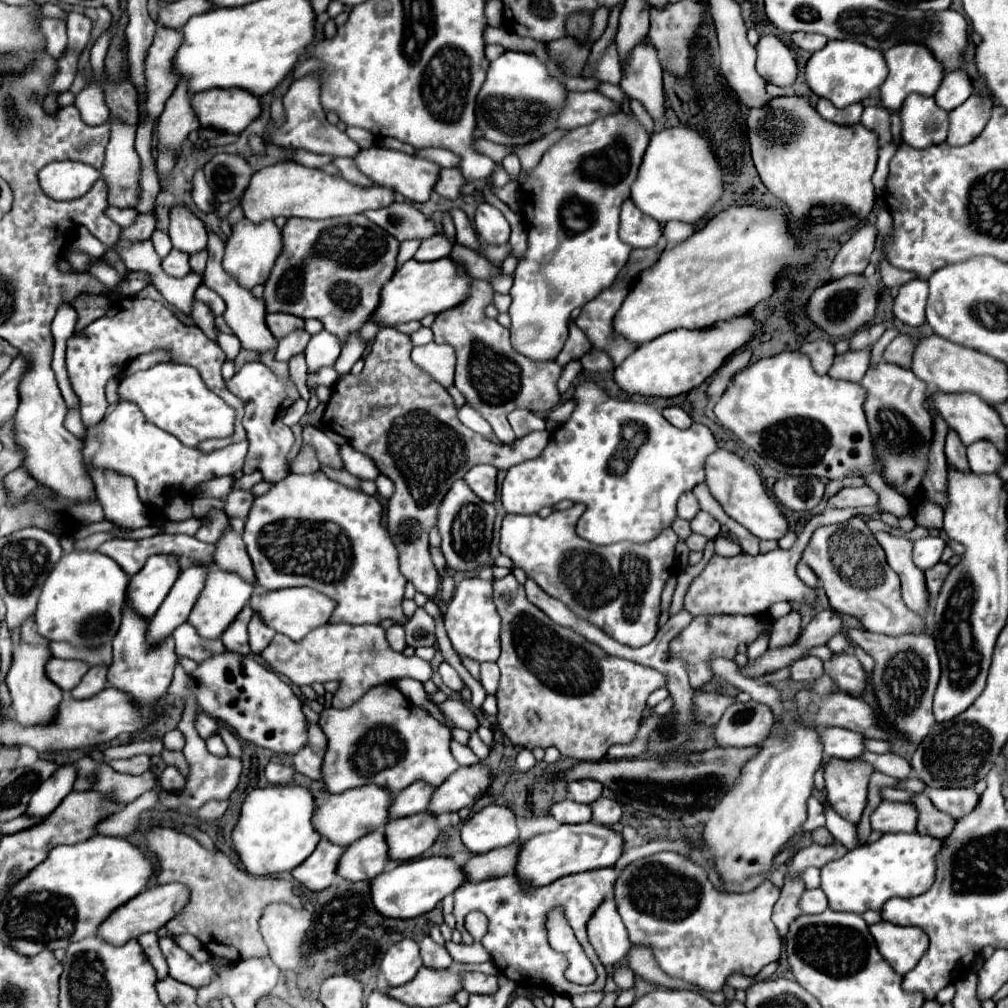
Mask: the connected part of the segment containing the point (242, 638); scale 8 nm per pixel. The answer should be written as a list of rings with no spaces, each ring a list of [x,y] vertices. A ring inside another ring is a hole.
[[[249,605],[243,607],[243,611],[235,617],[235,621],[227,627],[227,631],[221,635],[221,641],[227,651],[239,651],[243,655],[249,655],[249,641],[247,641],[247,623],[251,619],[253,611]]]

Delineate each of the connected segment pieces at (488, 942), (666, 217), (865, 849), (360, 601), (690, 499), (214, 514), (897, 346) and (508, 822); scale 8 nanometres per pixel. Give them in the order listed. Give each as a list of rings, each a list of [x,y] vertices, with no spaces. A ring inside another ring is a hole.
[[[603,869],[603,871],[585,871],[579,875],[565,875],[563,879],[557,879],[551,885],[537,887],[533,893],[523,891],[519,877],[515,875],[505,875],[497,879],[487,879],[479,883],[465,883],[455,891],[455,919],[457,919],[457,929],[463,935],[463,943],[473,943],[473,937],[465,929],[465,917],[471,911],[483,911],[485,917],[489,919],[489,929],[483,937],[485,949],[491,953],[493,963],[497,965],[499,973],[515,981],[517,985],[525,987],[547,987],[553,989],[553,993],[559,995],[581,995],[589,991],[601,991],[605,987],[607,971],[599,963],[589,939],[587,939],[587,921],[593,917],[597,907],[607,899],[607,895],[613,891],[613,883],[617,879],[615,869]],[[553,907],[561,907],[567,915],[567,921],[571,929],[575,931],[577,941],[581,943],[585,955],[591,959],[591,963],[597,969],[597,981],[591,985],[575,985],[569,983],[564,977],[564,970],[567,961],[559,953],[551,949],[547,941],[547,913]]]
[[[673,127],[673,129],[663,129],[659,133],[651,135],[651,143],[649,143],[643,163],[639,167],[639,175],[631,187],[631,199],[645,215],[651,215],[659,223],[667,223],[673,219],[685,221],[685,223],[697,223],[721,199],[721,195],[723,195],[721,167],[713,155],[713,151],[709,149],[709,143],[697,131],[687,129],[687,127]]]
[[[887,833],[871,845],[861,845],[847,851],[841,859],[829,861],[821,869],[821,889],[835,911],[865,913],[881,911],[883,903],[891,897],[915,897],[925,893],[935,881],[937,855],[943,841],[919,833]]]
[[[321,471],[309,475],[289,473],[285,479],[277,481],[267,495],[255,499],[255,507],[249,511],[245,521],[243,541],[253,561],[255,581],[267,591],[285,587],[311,587],[331,597],[337,601],[337,607],[329,623],[377,625],[383,619],[393,619],[404,625],[409,621],[401,607],[407,579],[399,571],[397,547],[387,529],[381,525],[381,519],[383,507],[375,497],[331,481]]]
[[[689,491],[687,495],[681,495],[681,499],[679,499],[679,507],[677,507],[677,515],[681,517],[681,519],[687,519],[687,521],[691,521],[691,519],[695,519],[695,515],[701,511],[701,507],[699,507],[699,501],[695,499],[695,495]]]
[[[209,509],[207,517],[203,517],[199,531],[195,533],[195,537],[199,541],[205,543],[215,543],[215,539],[219,539],[219,535],[223,535],[223,531],[229,527],[229,519],[227,515],[223,515],[221,509]]]
[[[897,335],[885,349],[885,361],[887,363],[895,363],[903,369],[909,369],[911,367],[911,357],[913,357],[913,349],[915,349],[915,343],[905,337],[905,335]]]
[[[487,805],[471,815],[461,827],[463,845],[475,853],[487,853],[497,847],[511,845],[519,839],[519,829],[511,809],[501,805]]]

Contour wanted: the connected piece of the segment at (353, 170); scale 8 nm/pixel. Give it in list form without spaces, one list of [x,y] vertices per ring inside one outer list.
[[[337,157],[337,159],[333,161],[333,165],[341,169],[341,175],[343,175],[345,181],[349,181],[349,183],[353,183],[353,185],[359,185],[359,187],[367,187],[367,185],[371,187],[371,185],[373,185],[373,181],[367,179],[367,177],[355,167],[353,159],[349,159],[349,157]]]

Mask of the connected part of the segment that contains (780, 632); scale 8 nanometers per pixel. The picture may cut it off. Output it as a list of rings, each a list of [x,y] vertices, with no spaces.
[[[791,611],[789,615],[775,621],[773,633],[769,637],[769,649],[785,649],[795,645],[801,633],[801,615],[797,611]]]

